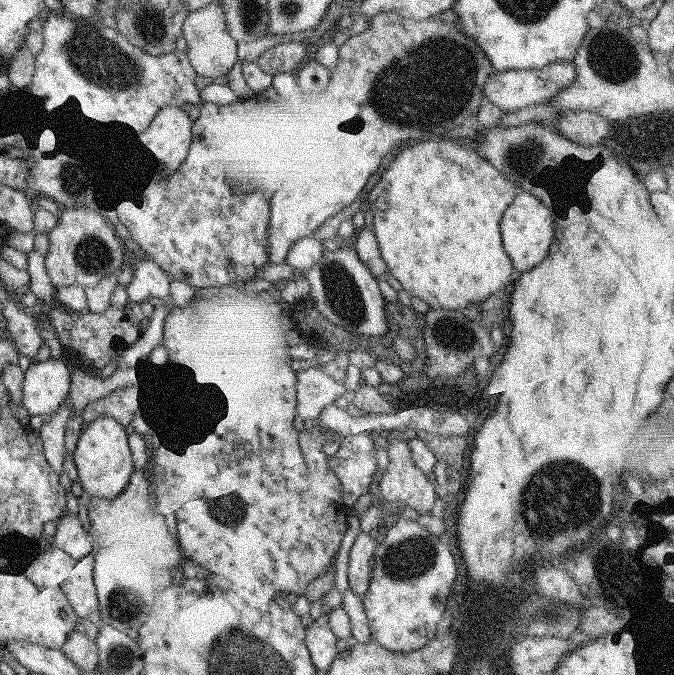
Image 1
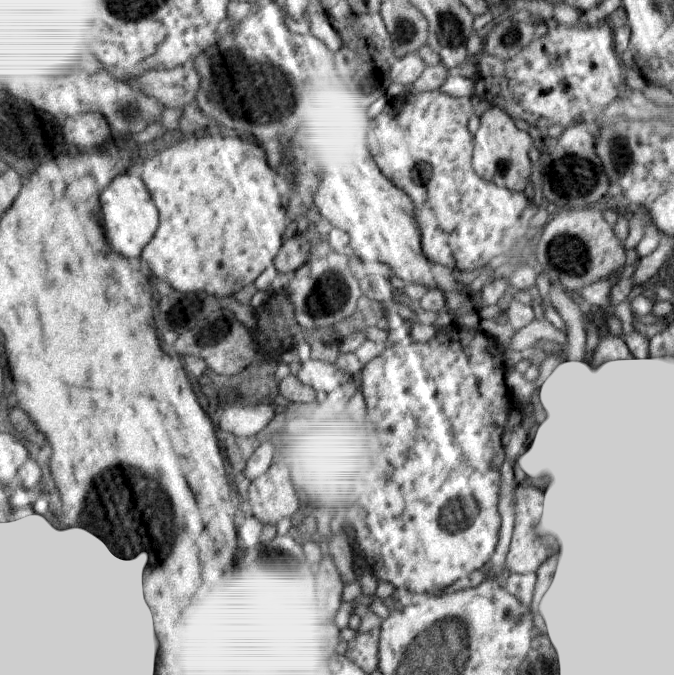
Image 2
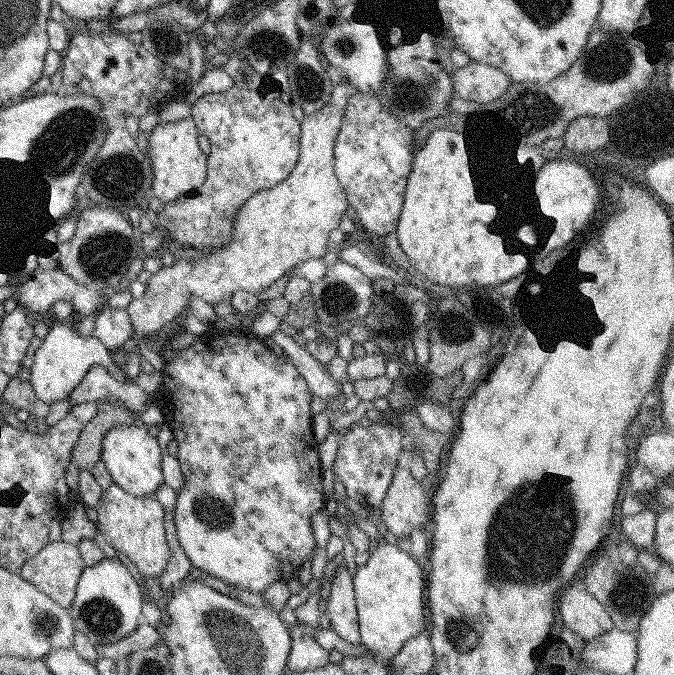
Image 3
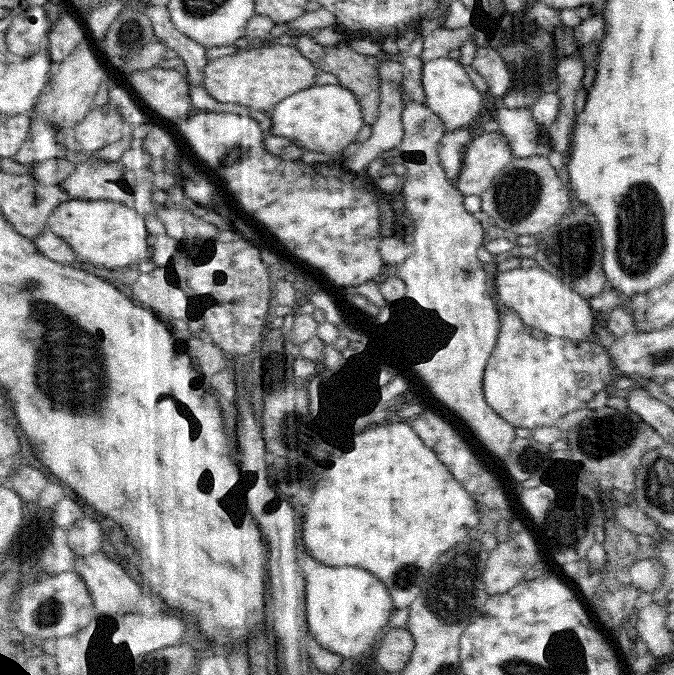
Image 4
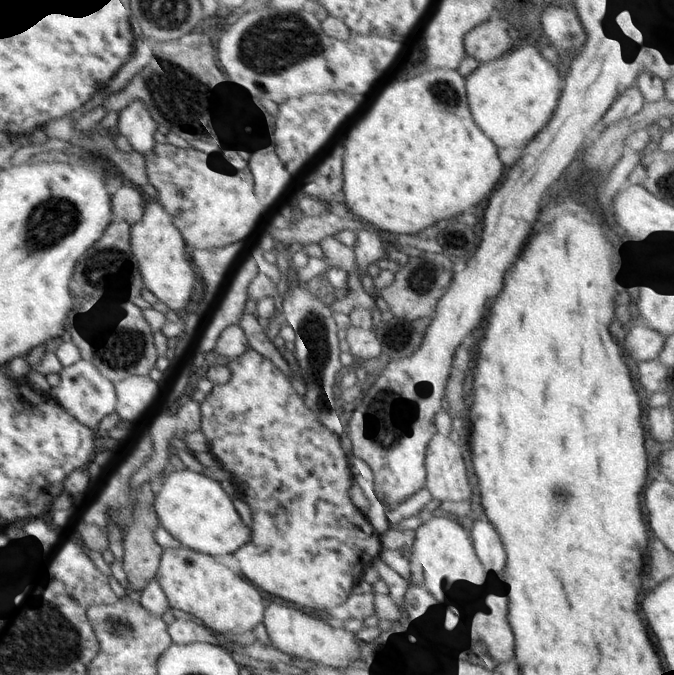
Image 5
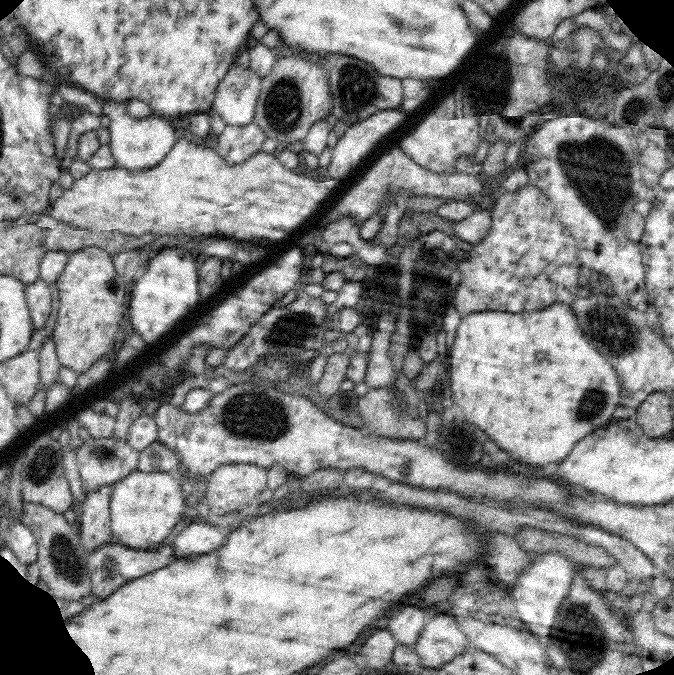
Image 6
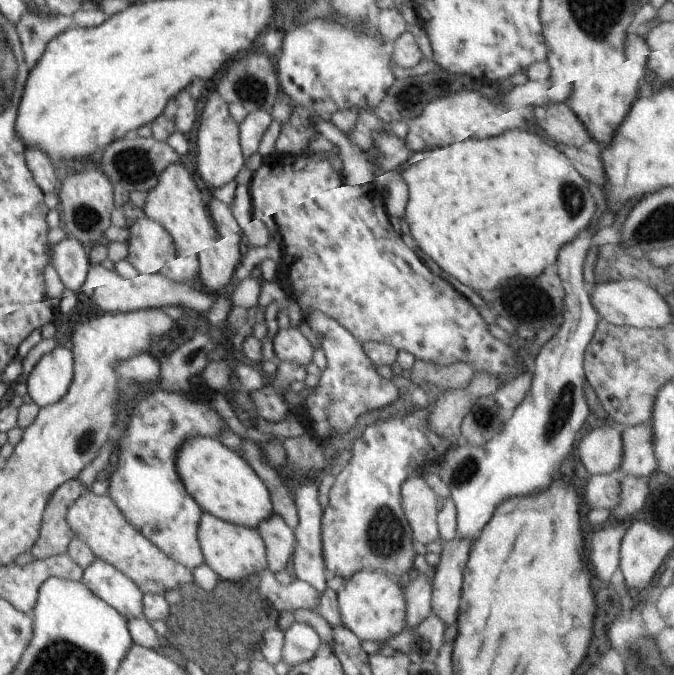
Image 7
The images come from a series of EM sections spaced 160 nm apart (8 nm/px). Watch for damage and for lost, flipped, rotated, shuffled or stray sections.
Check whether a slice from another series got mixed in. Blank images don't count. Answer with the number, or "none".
none

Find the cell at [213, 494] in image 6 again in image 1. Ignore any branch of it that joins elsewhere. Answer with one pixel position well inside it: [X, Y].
[403, 482]

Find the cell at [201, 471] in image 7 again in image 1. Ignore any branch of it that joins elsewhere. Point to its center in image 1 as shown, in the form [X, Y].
[103, 458]

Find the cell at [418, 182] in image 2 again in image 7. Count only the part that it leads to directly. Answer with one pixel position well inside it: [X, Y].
[219, 154]

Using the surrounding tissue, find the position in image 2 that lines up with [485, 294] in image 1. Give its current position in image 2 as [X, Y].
[179, 289]

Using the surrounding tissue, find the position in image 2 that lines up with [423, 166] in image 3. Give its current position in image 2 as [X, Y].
[250, 166]

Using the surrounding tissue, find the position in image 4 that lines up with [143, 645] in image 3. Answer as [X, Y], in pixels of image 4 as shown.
[159, 24]

